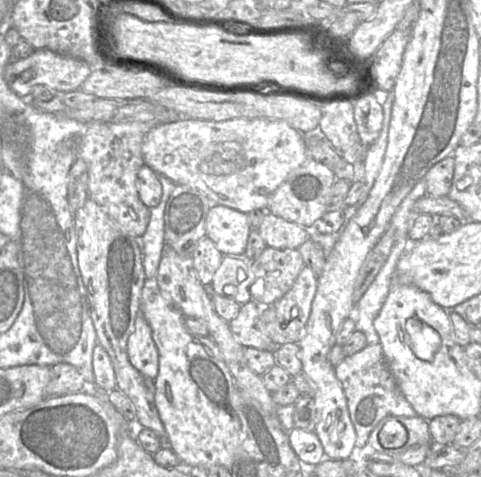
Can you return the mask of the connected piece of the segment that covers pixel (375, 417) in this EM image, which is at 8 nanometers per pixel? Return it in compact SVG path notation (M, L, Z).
M380 343L367 345L359 352L346 356L334 367L334 371L347 397L349 415L356 431L356 447L362 448L367 444L370 433L384 417L418 415L401 392L387 365Z

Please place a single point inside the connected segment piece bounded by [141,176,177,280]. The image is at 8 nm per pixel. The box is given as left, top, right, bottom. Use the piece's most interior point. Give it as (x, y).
(153, 240)

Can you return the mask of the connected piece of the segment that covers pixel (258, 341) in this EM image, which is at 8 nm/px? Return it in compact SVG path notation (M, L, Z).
M254 301L241 305L238 316L229 322L229 327L236 340L244 347L275 349L274 343L262 331L262 321Z

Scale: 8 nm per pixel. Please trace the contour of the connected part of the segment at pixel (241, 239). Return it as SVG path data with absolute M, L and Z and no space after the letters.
M212 205L212 207L210 208L206 218L206 237L213 241L216 248L224 256L243 257L249 234L253 230L248 221L247 214L248 213L243 213L222 205Z

